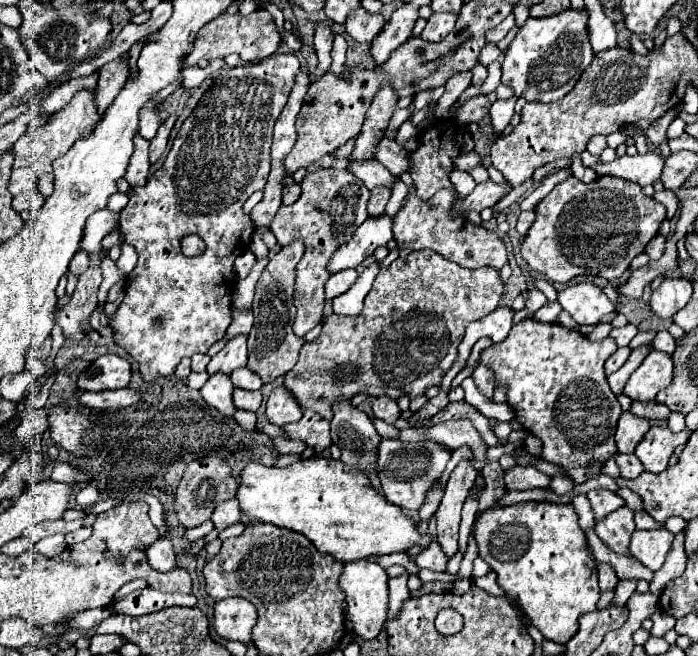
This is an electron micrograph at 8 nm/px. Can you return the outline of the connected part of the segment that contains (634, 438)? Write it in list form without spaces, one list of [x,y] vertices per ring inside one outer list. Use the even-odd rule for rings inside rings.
[[[622,412],[618,426],[616,426],[616,446],[620,454],[634,452],[636,444],[644,438],[650,430],[650,422],[646,418],[638,418],[632,412]]]

